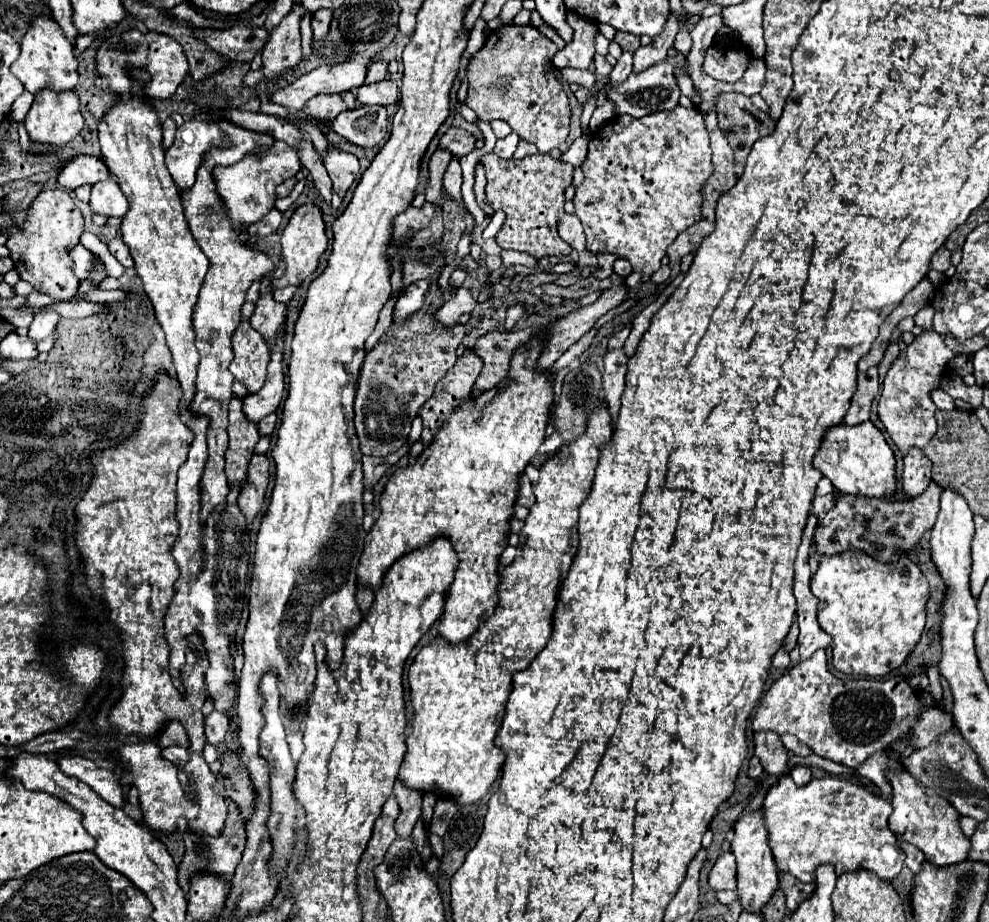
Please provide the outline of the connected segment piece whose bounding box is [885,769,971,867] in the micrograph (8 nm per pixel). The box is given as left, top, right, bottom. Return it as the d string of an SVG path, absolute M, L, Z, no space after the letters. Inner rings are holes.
M887 769L885 777L893 791L893 813L889 817L889 829L895 833L895 837L921 849L925 861L937 867L965 861L971 849L971 841L963 835L959 827L957 809L949 801L943 801L943 797L939 797L933 789L919 785L919 781L915 781L915 777L907 773L907 769Z

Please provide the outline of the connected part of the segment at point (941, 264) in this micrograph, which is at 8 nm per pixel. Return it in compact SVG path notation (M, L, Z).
M941 247L941 249L935 253L935 257L931 259L931 269L943 273L943 271L947 271L949 265L951 265L951 253L949 253L945 247Z

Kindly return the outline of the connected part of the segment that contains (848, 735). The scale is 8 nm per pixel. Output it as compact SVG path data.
M823 649L783 673L769 691L765 691L753 719L753 731L769 729L779 735L791 733L815 755L849 769L857 769L869 755L885 751L897 739L911 739L913 749L925 747L949 731L951 725L953 715L943 713L939 707L919 711L917 691L901 677L853 681L833 677L827 669Z

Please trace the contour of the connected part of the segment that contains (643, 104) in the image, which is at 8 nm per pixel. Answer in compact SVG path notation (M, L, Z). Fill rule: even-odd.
M663 61L659 65L651 65L651 69L645 69L643 73L633 73L623 81L623 85L615 85L611 89L611 97L607 97L615 105L615 115L629 115L633 119L651 115L655 111L665 111L673 109L679 103L679 87L673 77L673 67L669 61Z

